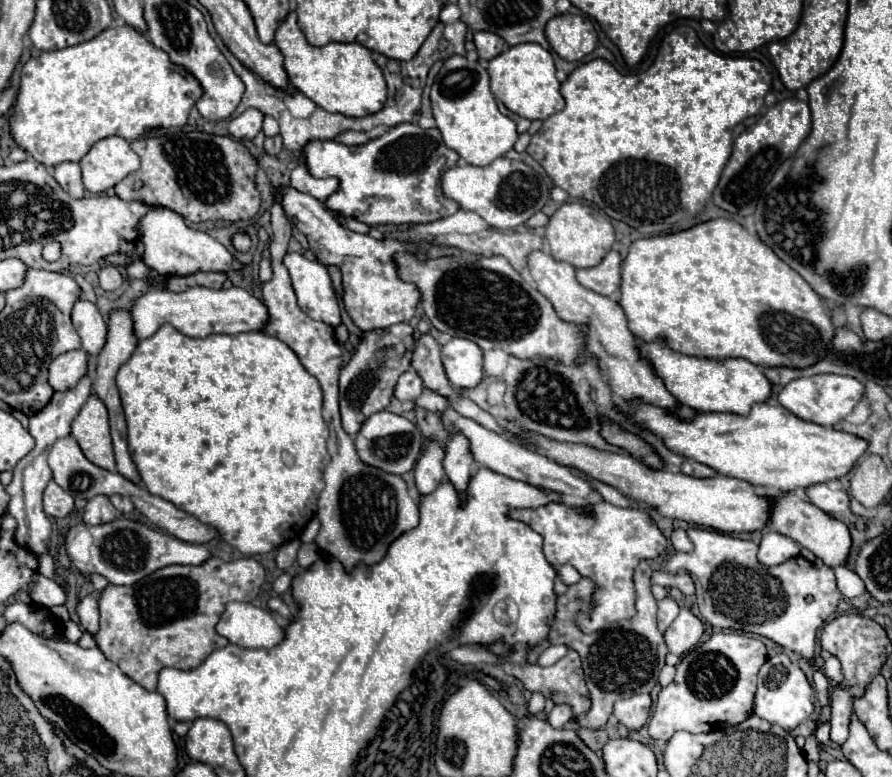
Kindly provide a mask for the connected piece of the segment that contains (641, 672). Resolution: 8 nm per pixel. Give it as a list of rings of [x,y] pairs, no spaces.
[[[642,560],[634,572],[634,584],[638,592],[638,600],[636,600],[638,614],[632,620],[616,622],[594,634],[584,634],[574,624],[578,610],[586,610],[588,602],[592,600],[594,582],[588,578],[582,578],[580,582],[568,586],[568,590],[562,596],[558,596],[556,616],[554,616],[548,640],[550,644],[566,644],[568,648],[574,648],[582,658],[584,676],[586,676],[590,702],[592,702],[590,710],[578,716],[578,724],[584,728],[604,728],[616,700],[630,698],[632,694],[640,694],[640,692],[650,692],[658,682],[658,674],[664,668],[664,658],[668,650],[664,644],[664,636],[656,626],[656,600],[650,592],[650,586],[652,586],[650,574],[652,574],[652,568],[648,566],[646,560]]]

